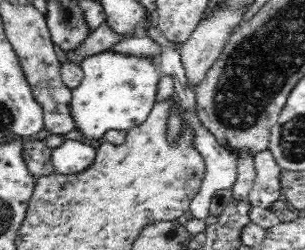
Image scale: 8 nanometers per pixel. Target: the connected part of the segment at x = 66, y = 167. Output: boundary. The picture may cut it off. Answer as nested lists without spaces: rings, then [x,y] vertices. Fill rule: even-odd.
[[[66,139],[52,149],[51,161],[57,174],[73,175],[85,171],[95,159],[95,148],[89,143]]]

